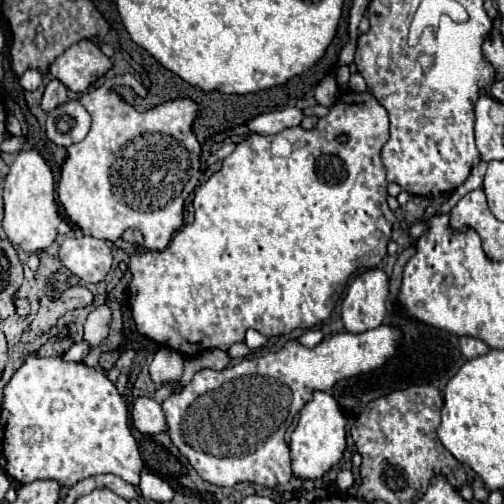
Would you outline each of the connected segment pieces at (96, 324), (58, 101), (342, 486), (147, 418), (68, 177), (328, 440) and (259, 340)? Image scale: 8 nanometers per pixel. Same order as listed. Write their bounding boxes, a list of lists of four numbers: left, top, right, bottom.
[[85,306,111,348],[41,78,67,112],[335,470,353,494],[131,396,165,436],[57,74,201,250],[291,392,345,480],[245,330,267,348]]

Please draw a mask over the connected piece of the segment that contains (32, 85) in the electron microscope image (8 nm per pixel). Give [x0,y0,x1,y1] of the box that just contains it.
[19,70,43,92]

